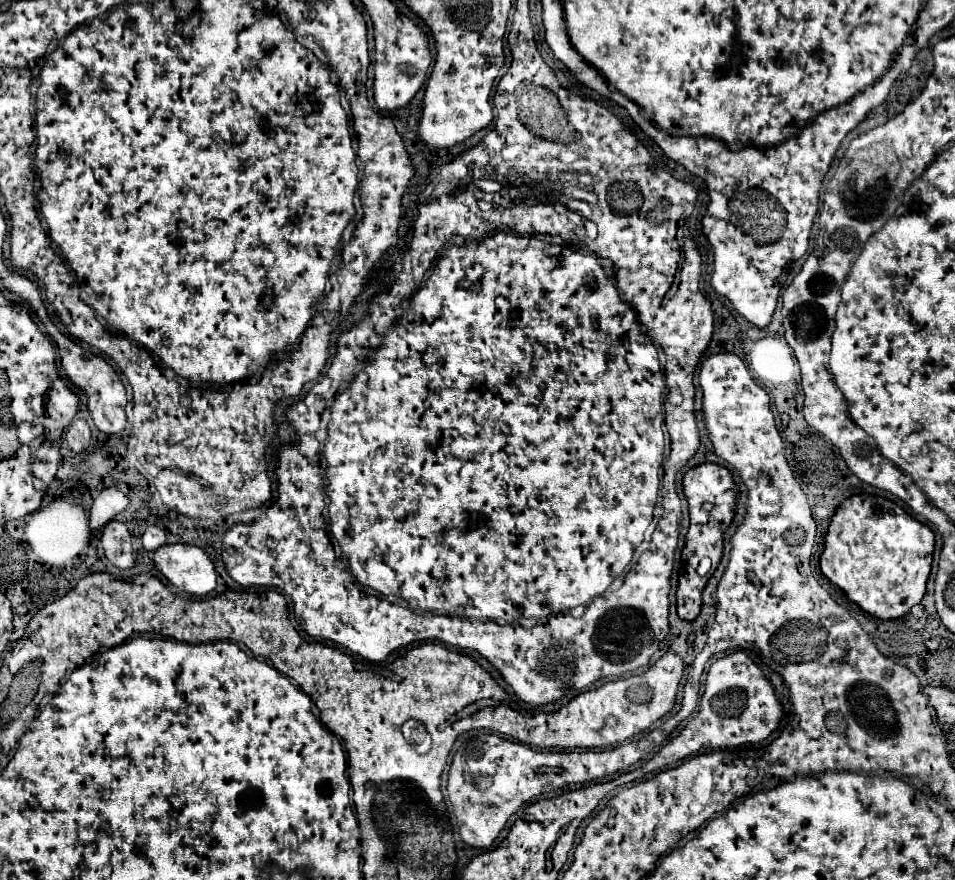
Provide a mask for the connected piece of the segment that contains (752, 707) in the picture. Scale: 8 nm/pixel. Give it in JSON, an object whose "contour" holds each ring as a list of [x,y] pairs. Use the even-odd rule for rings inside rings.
{"contour":[[[741,651],[717,659],[705,681],[705,693],[699,701],[697,715],[681,729],[681,733],[659,749],[649,761],[649,773],[661,771],[669,763],[677,763],[703,747],[737,747],[743,743],[759,743],[775,731],[781,719],[781,705],[763,671]]]}

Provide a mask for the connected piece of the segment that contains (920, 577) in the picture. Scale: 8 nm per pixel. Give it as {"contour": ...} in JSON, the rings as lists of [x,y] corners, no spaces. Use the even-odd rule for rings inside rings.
{"contour":[[[861,493],[845,499],[831,517],[829,531],[825,537],[825,549],[819,557],[819,563],[823,575],[839,589],[843,589],[845,595],[863,611],[879,619],[897,619],[903,617],[913,605],[917,605],[925,595],[925,585],[933,561],[933,545],[933,531],[927,525],[919,523],[915,517],[907,515],[897,503],[883,497],[877,499],[873,495]],[[875,505],[883,505],[883,515],[873,513]]]}

